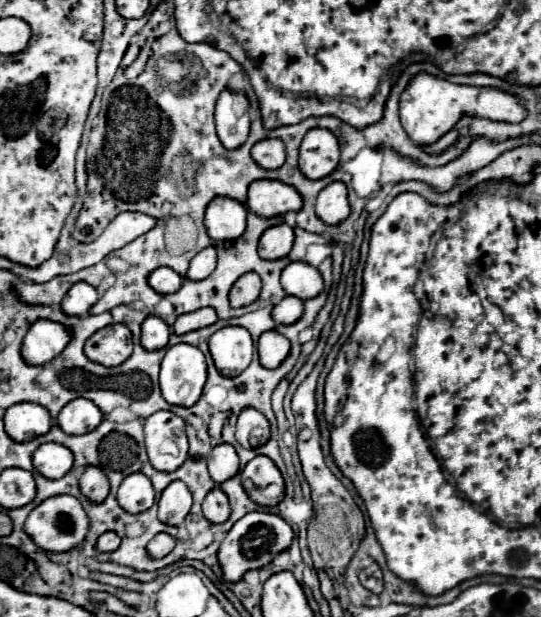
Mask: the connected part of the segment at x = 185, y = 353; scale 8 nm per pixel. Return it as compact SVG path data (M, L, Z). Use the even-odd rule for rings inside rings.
M187 343L167 347L159 371L161 395L167 403L181 407L195 405L201 397L205 381L205 355L197 347Z

